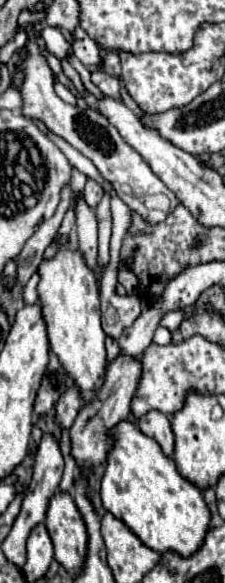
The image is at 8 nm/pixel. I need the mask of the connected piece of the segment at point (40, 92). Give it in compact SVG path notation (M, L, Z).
M30 30L28 42L24 46L24 52L26 52L26 56L22 60L24 80L18 88L22 102L24 102L22 114L26 118L44 122L44 126L52 134L64 138L78 152L82 152L88 160L92 160L92 164L102 172L102 176L114 186L118 198L124 200L130 208L134 208L134 212L138 212L144 220L148 220L150 224L162 222L168 214L166 212L166 196L174 206L176 204L174 194L152 172L152 168L144 162L144 158L130 144L124 142L124 138L118 134L118 130L114 126L110 126L110 122L100 112L96 112L92 108L82 110L82 108L72 106L72 104L64 102L62 98L58 98L58 94L54 92L54 84L52 84L52 68L48 66L46 58L42 56L42 50L36 42L38 34L40 34L40 30Z

